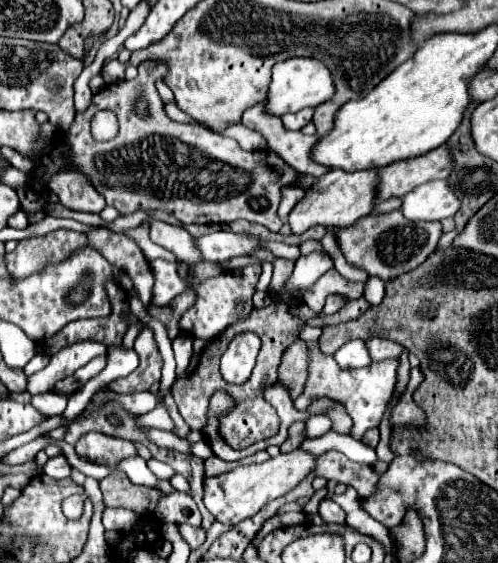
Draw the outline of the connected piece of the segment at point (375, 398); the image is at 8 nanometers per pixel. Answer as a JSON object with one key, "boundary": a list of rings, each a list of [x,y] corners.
{"boundary":[[[318,341],[306,342],[309,347],[309,376],[305,393],[307,395],[321,395],[321,397],[333,397],[339,403],[345,405],[349,417],[353,419],[351,437],[361,439],[367,429],[377,427],[395,395],[397,385],[397,369],[401,365],[401,359],[395,357],[393,361],[373,361],[367,367],[361,369],[339,369],[333,357],[325,357],[318,348]]]}

